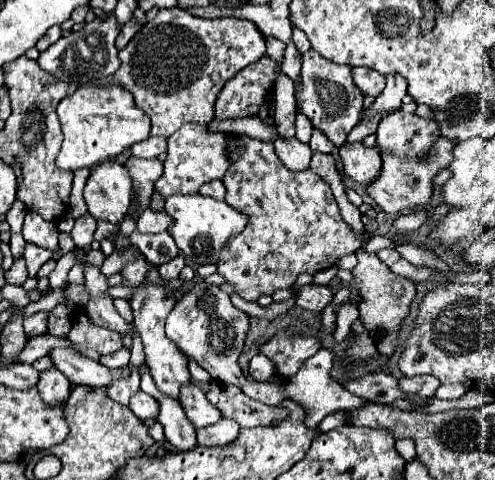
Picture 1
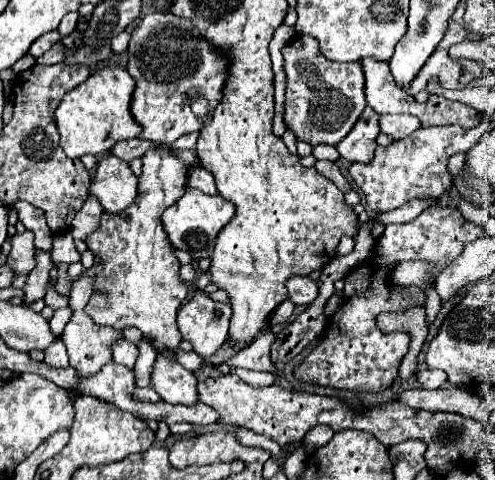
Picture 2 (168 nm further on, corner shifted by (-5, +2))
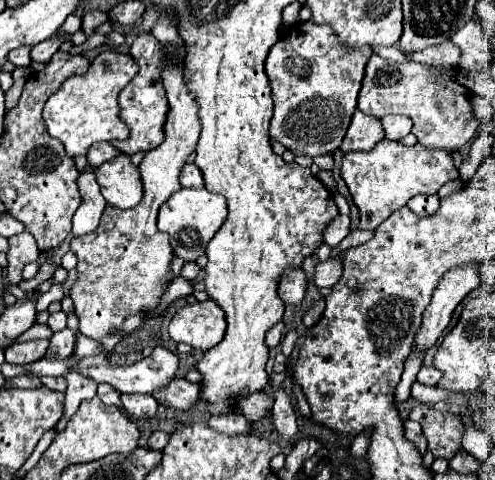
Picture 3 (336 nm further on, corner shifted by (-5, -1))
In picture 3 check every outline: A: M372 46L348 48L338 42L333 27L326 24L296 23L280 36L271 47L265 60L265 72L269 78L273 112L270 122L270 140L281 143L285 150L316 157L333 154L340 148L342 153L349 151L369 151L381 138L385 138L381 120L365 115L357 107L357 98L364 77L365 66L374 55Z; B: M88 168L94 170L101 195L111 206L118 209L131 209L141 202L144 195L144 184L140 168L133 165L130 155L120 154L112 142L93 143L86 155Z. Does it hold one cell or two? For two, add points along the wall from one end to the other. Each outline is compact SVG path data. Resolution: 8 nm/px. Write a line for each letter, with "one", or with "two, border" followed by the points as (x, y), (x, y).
A: two, border (357, 110), (351, 115), (340, 147)
B: two, border (119, 153), (117, 156), (93, 169)

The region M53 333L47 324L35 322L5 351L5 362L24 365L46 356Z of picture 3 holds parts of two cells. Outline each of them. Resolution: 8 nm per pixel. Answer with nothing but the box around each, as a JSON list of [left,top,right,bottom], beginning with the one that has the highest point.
[[16,322,53,343],[5,339,50,365]]

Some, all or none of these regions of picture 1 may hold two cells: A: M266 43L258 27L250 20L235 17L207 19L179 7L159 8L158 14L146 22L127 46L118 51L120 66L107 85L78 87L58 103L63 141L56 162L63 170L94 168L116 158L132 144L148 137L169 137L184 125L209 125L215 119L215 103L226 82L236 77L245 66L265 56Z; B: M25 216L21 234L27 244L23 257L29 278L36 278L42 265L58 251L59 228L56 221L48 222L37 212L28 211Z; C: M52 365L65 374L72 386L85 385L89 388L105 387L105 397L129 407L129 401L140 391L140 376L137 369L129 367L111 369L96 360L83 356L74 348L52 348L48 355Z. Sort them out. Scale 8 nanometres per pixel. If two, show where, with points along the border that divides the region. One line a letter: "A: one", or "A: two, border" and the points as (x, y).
A: two, border (112, 82), (114, 81), (125, 88), (131, 94), (135, 105), (149, 119), (149, 136)
B: two, border (27, 243), (45, 246), (53, 253)
C: two, border (131, 373), (115, 378), (104, 386)

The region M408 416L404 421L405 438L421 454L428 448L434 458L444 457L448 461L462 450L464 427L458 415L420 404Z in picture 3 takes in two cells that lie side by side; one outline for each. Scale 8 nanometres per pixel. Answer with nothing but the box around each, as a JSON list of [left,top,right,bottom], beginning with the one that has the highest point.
[[408,404,464,461],[404,419,428,454]]

